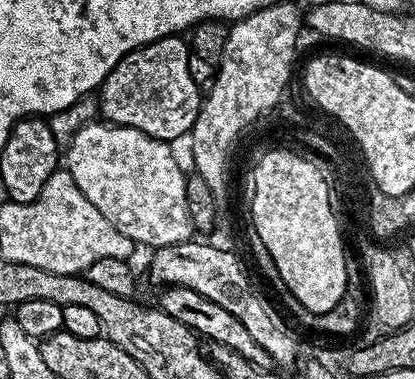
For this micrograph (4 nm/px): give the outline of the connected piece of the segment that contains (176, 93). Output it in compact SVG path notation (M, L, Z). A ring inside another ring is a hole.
M180 35L165 36L150 44L145 44L127 53L107 74L96 93L99 116L102 121L115 124L119 128L134 128L156 140L174 142L180 136L188 137L193 123L201 109L202 89L191 78L189 69L189 46Z

